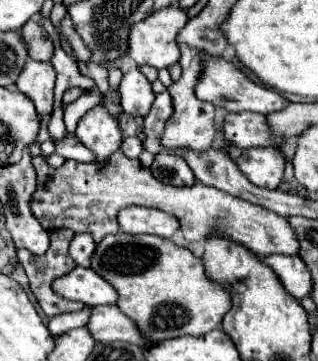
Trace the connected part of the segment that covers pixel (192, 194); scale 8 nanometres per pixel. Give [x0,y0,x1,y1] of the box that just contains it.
[30,151,300,257]

